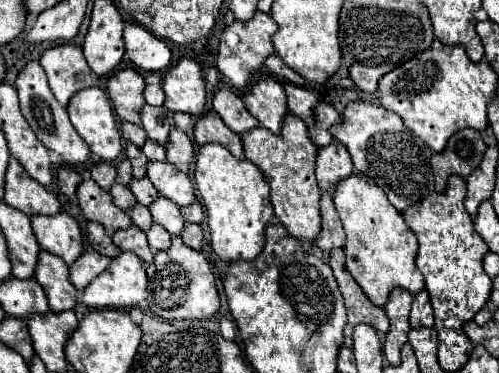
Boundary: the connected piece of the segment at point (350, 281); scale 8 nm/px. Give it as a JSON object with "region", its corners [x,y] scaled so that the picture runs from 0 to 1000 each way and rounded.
{"region":[[[665,670],[661,676],[661,713],[669,724],[669,740],[677,751],[681,783],[689,794],[693,836],[697,836],[697,869],[689,874],[689,922],[705,933],[705,890],[717,869],[737,869],[754,879],[758,890],[778,890],[782,869],[774,853],[774,836],[766,826],[754,826],[737,794],[725,783],[725,772],[713,761],[713,751],[701,740],[701,729],[689,713],[689,676]]]}

